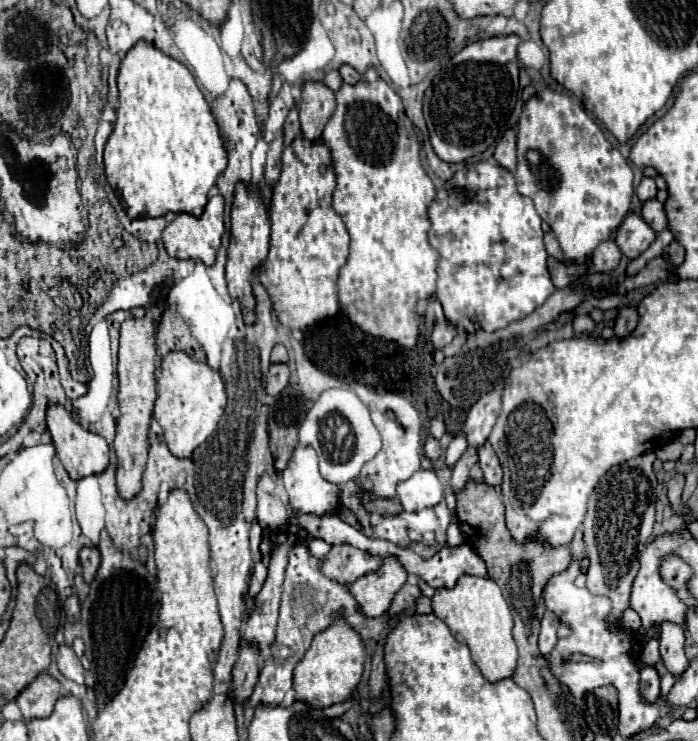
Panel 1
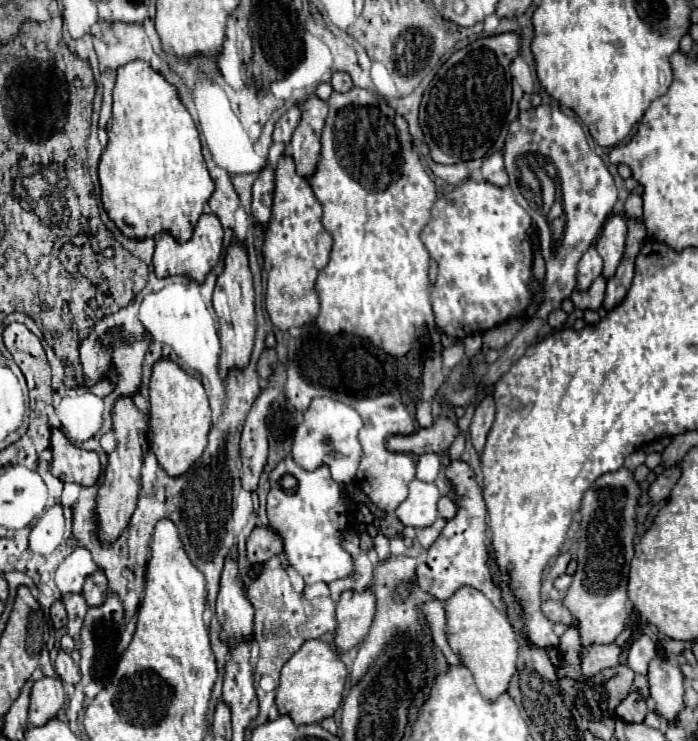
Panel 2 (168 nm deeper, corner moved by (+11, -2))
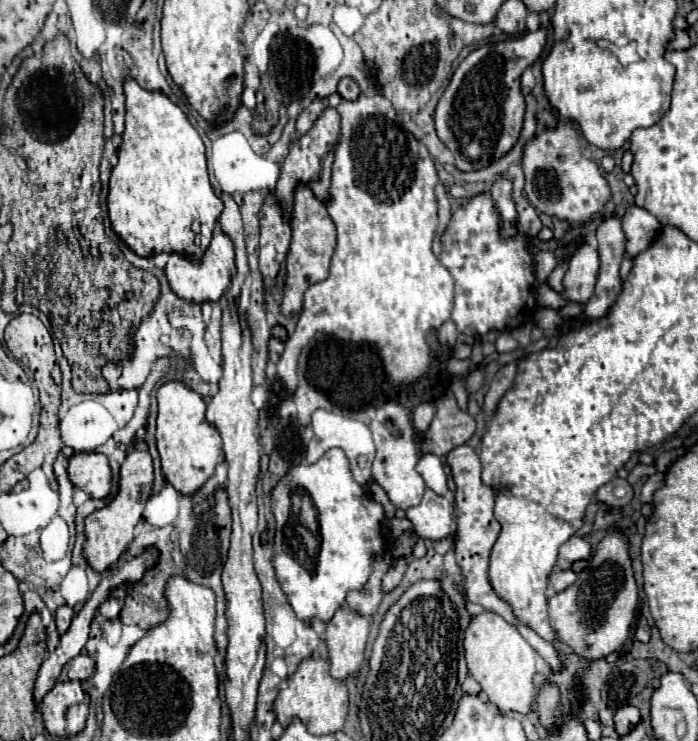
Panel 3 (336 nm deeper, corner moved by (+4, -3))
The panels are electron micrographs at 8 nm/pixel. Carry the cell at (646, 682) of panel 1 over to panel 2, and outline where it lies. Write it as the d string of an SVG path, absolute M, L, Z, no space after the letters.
M632 690L616 708L616 714L626 722L642 722L646 716L646 700L640 690Z

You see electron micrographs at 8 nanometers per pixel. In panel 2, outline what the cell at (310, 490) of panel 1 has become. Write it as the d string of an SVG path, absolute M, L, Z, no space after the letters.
M286 456L270 472L270 492L268 492L268 518L272 530L284 538L284 554L288 564L302 574L306 584L318 580L332 582L344 578L352 572L352 556L342 550L342 534L348 528L348 506L346 496L340 484L330 478L328 466L320 466L314 472L308 472Z

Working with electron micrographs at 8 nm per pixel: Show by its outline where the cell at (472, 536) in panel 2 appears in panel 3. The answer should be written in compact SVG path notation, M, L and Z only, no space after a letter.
M459 445L453 451L447 453L447 463L451 465L451 475L455 479L455 513L457 513L457 541L455 541L455 555L457 555L457 565L461 567L461 575L463 575L463 593L467 597L467 601L479 603L481 607L501 615L505 621L509 621L511 625L515 625L521 635L525 639L529 639L531 647L553 667L553 669L561 669L561 661L559 661L559 651L549 645L547 641L543 641L531 627L519 625L511 607L497 597L497 593L493 591L489 577L487 577L487 567L489 567L489 553L493 543L497 541L497 535L501 531L499 521L493 515L493 507L495 507L495 497L497 497L497 489L483 485L481 481L481 461L477 457L477 453L473 451L473 447L469 445Z

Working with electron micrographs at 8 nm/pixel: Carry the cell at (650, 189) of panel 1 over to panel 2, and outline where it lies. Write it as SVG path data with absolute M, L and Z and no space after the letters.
M630 194L626 200L626 216L630 218L642 218L642 196Z

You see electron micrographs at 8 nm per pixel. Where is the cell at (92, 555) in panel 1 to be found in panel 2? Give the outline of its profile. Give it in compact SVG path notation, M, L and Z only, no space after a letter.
M98 568L94 574L86 576L82 596L88 602L88 606L100 606L104 602L104 592L108 590L108 580L104 572Z

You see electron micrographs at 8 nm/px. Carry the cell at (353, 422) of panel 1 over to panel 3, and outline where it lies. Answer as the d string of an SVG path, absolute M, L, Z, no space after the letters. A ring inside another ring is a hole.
M319 409L319 411L313 413L313 431L315 431L315 435L307 445L307 461L309 463L319 461L325 451L329 451L333 447L339 447L351 459L351 469L353 469L355 481L359 481L361 485L367 485L371 481L371 463L375 459L375 445L373 445L373 439L371 439L371 431L365 423L361 423L357 419L351 419L351 417L343 417L343 415ZM361 457L365 459L365 465L359 465Z

